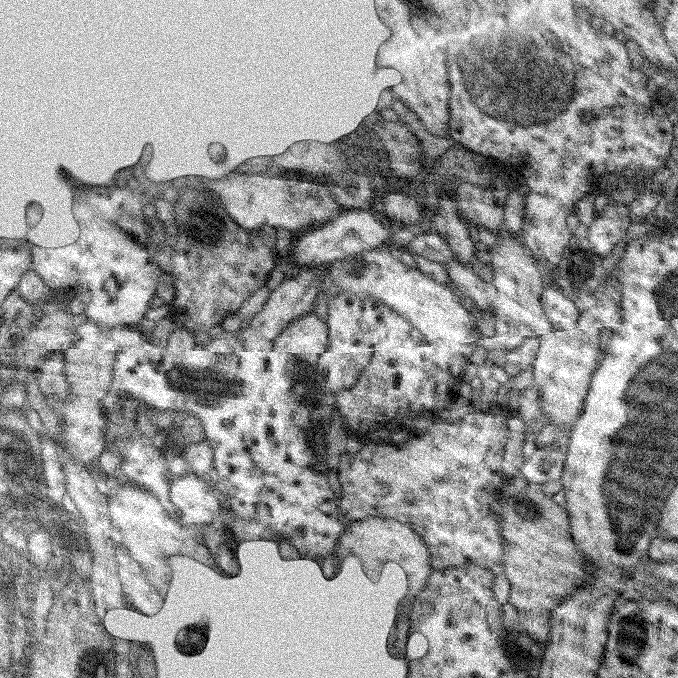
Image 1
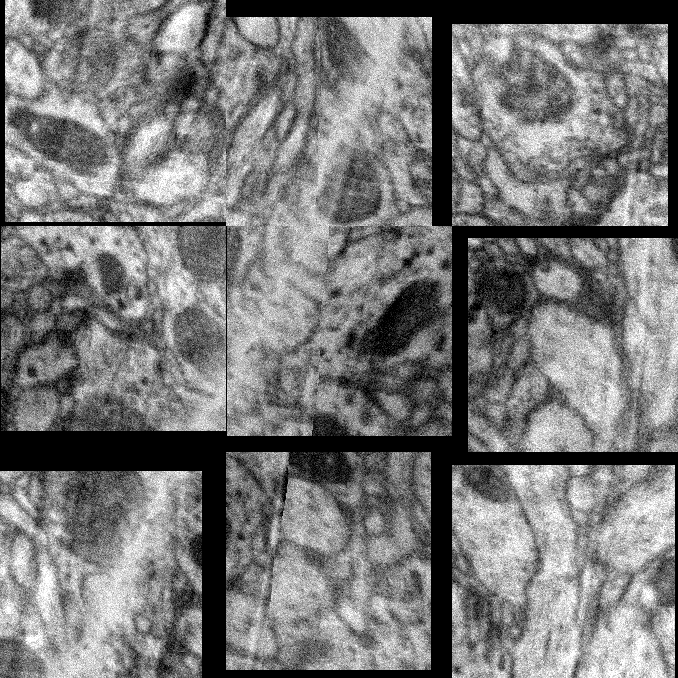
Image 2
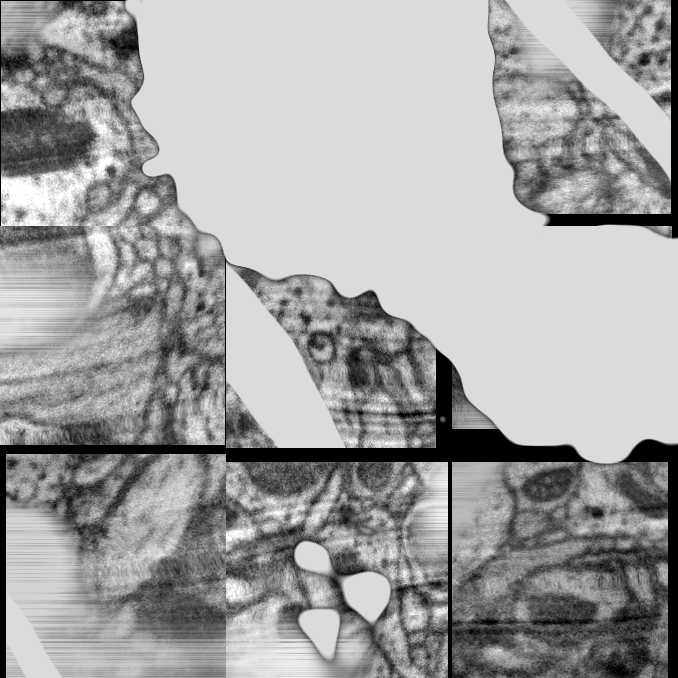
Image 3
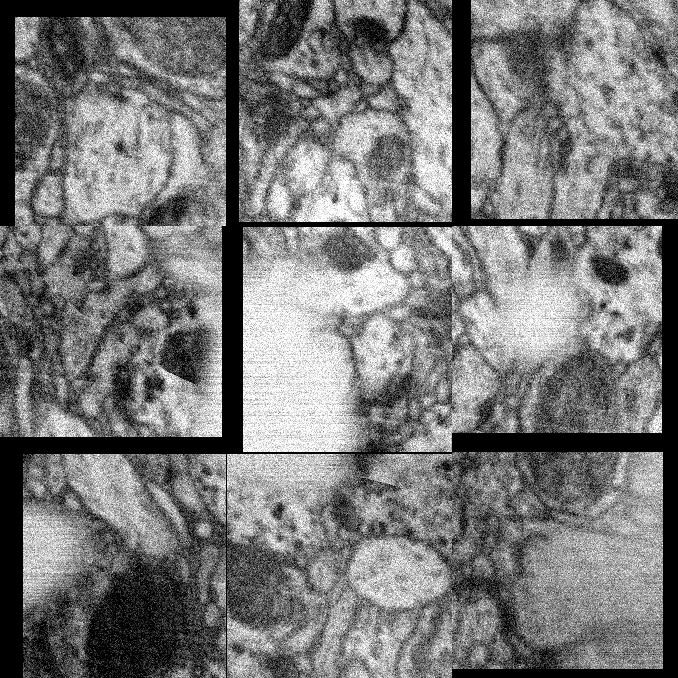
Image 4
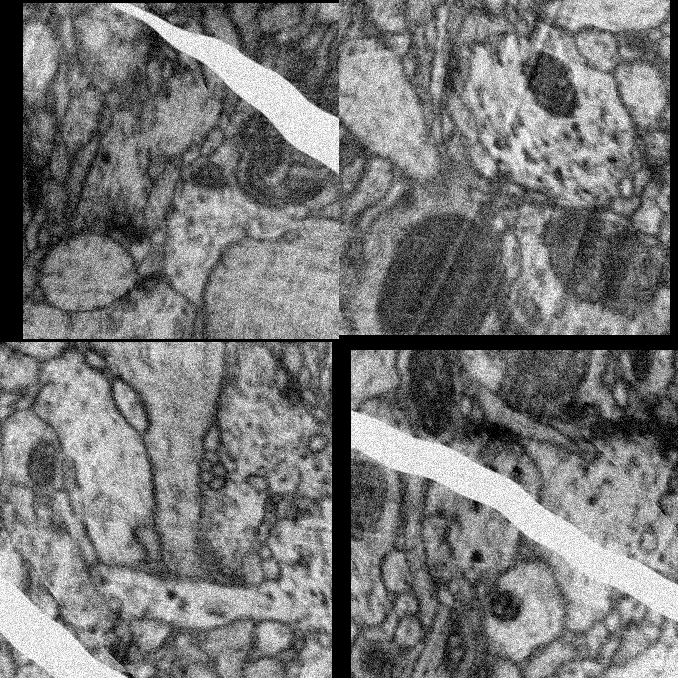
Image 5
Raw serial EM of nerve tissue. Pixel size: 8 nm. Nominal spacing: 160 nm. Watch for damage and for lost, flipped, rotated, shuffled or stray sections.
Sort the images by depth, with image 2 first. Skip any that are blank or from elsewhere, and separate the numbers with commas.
2, 1, 3, 4, 5

